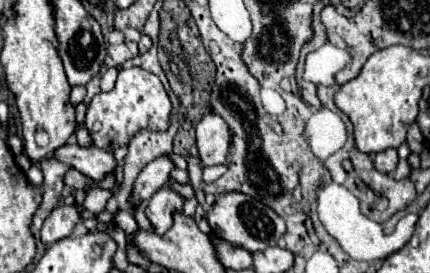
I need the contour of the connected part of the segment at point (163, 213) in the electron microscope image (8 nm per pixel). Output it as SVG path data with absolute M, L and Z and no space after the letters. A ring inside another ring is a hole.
M162 186L150 200L146 208L146 216L152 222L156 234L162 234L172 224L172 214L182 212L182 196L172 192L168 186Z

